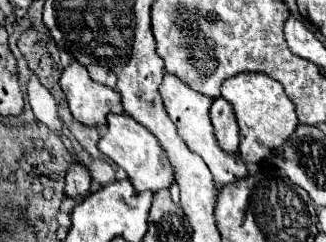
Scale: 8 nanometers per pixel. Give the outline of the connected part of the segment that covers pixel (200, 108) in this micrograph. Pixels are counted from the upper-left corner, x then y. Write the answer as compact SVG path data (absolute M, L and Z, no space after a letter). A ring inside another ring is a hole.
M165 73L163 75L163 81L159 85L159 95L163 99L163 105L167 109L167 115L171 117L171 121L177 125L177 133L179 137L187 143L187 147L197 153L209 167L209 171L213 173L213 179L215 183L221 187L221 185L227 185L227 183L233 183L241 177L247 175L247 169L245 169L245 163L239 155L229 155L225 153L219 145L217 145L217 139L213 135L213 125L209 121L209 97L203 95L203 93L197 93L195 89L191 89L187 83L183 83L181 79L177 79L175 75L171 73Z

